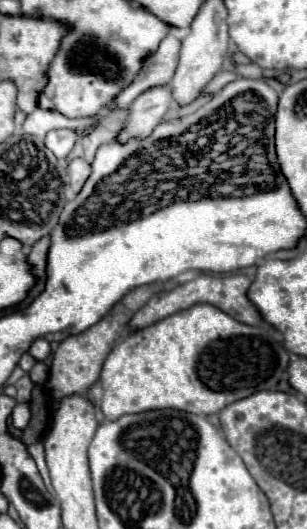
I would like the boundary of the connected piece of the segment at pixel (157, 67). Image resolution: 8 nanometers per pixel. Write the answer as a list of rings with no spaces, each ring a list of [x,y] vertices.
[[[166,36],[160,42],[158,50],[144,60],[142,70],[136,74],[134,82],[128,84],[124,90],[120,90],[114,96],[112,106],[128,108],[130,102],[134,102],[134,98],[140,96],[142,92],[146,92],[154,86],[170,84],[170,78],[174,76],[174,70],[178,64],[178,50],[180,50],[180,40],[176,40],[174,36]]]

